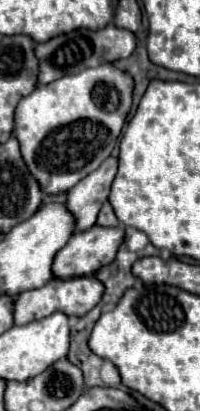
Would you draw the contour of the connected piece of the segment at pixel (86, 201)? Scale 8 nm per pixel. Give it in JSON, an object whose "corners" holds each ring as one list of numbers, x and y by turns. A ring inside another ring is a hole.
{"corners":[[110,156,102,162,102,166,96,172,88,174,82,182,78,182,68,192,66,208,74,216,76,230,84,232,96,224,98,212,100,212,102,204,108,200,110,184,116,176,116,168,118,168,118,162,116,162,116,158]]}

